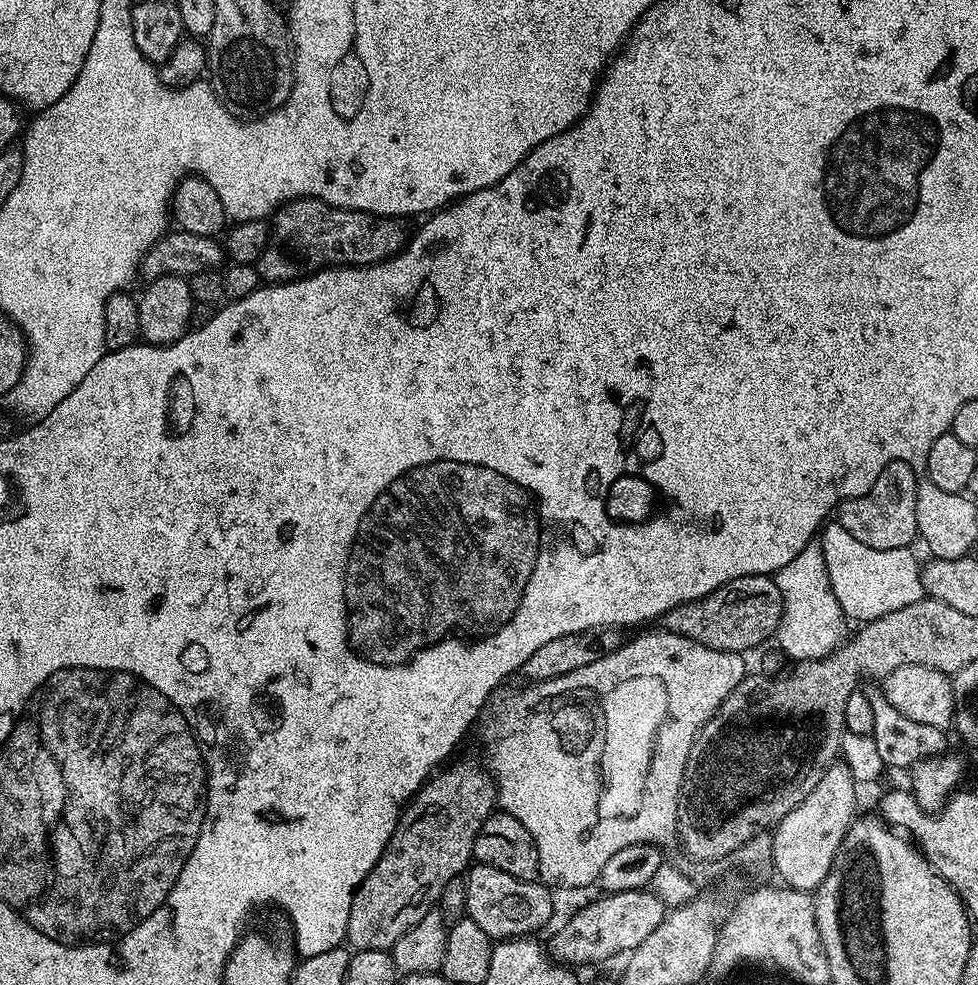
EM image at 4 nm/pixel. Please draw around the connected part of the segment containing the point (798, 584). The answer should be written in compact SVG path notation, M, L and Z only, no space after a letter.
M819 543L806 545L792 561L774 573L774 579L778 594L782 596L780 625L776 627L774 637L775 643L780 643L779 651L785 657L788 655L792 662L821 660L832 655L846 639L846 617L842 606L838 606L838 598L832 593Z

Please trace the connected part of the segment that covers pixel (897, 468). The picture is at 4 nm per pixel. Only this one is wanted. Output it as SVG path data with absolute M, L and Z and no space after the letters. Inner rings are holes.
M904 460L890 462L878 474L878 482L861 496L841 500L838 505L838 523L858 542L874 546L874 550L894 550L909 547L917 539L916 531L916 473L913 465Z

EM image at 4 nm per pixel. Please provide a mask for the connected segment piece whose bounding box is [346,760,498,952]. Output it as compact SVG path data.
M464 760L461 764L451 764L439 774L433 775L412 797L410 807L401 815L374 870L370 870L370 874L366 874L363 882L356 887L356 893L350 902L350 922L346 937L353 949L362 952L391 949L392 944L398 942L398 938L402 938L406 930L410 930L410 926L422 922L422 918L437 907L442 890L446 890L446 882L461 875L469 867L473 859L474 838L478 830L482 830L482 822L486 822L486 818L492 815L498 804L496 782L483 763L475 764L472 760Z

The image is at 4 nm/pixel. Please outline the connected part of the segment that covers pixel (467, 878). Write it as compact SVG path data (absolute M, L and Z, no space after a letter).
M473 863L464 876L464 885L467 919L478 922L493 941L531 937L552 916L553 893L536 880L519 880L510 874L502 874L502 870L494 870L494 866Z

